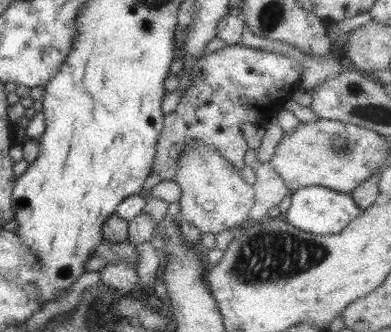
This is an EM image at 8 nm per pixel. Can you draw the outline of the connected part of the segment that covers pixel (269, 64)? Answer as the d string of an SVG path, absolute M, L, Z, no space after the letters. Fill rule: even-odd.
M238 43L227 44L225 48L201 57L191 70L193 76L190 86L184 90L176 110L165 115L162 134L156 144L157 152L152 173L159 173L163 180L173 179L178 169L177 161L180 154L188 145L212 147L237 170L244 169L247 165L245 158L249 148L243 139L242 127L246 127L246 123L264 125L275 115L275 112L283 108L284 101L300 87L299 72L302 71L302 63L290 58L290 55L281 55L274 50L263 50Z

